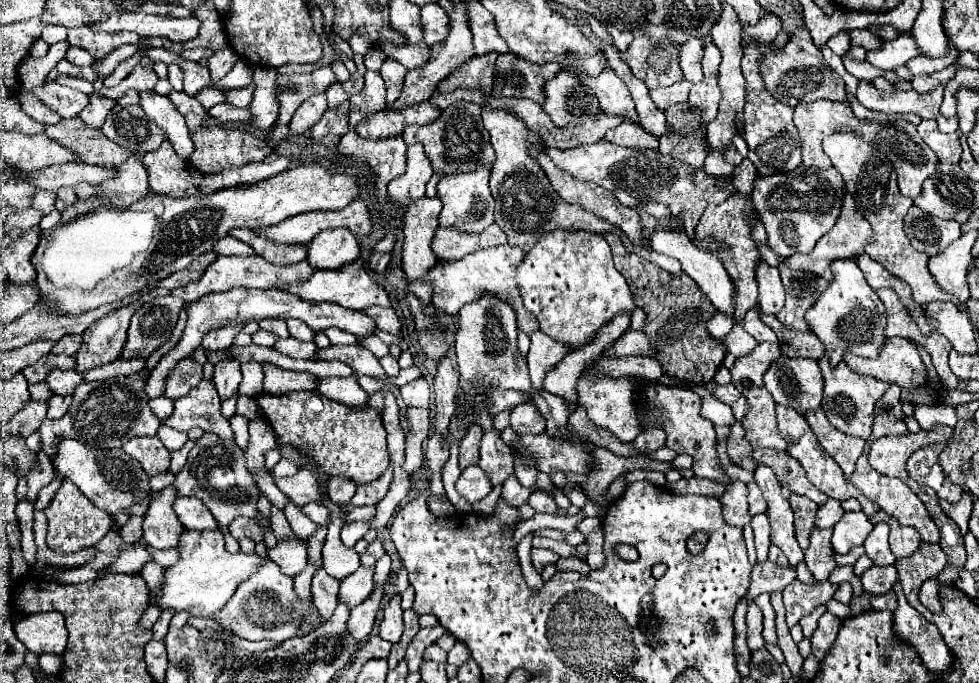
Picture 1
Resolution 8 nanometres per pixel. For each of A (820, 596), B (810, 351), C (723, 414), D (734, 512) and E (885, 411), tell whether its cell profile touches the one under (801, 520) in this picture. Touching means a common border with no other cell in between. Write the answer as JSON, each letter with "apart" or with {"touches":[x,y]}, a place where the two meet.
{"A":"apart","B":"apart","C":"apart","D":"apart","E":"apart"}

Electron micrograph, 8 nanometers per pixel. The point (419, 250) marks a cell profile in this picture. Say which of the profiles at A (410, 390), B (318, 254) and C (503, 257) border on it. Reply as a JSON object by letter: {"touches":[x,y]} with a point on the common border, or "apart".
{"A":"apart","B":"apart","C":{"touches":[430,282]}}

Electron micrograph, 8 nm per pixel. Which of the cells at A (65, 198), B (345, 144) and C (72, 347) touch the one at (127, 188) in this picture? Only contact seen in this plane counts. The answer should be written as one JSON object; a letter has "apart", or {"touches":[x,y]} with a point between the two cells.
{"A":{"touches":[76,193]},"B":"apart","C":"apart"}

